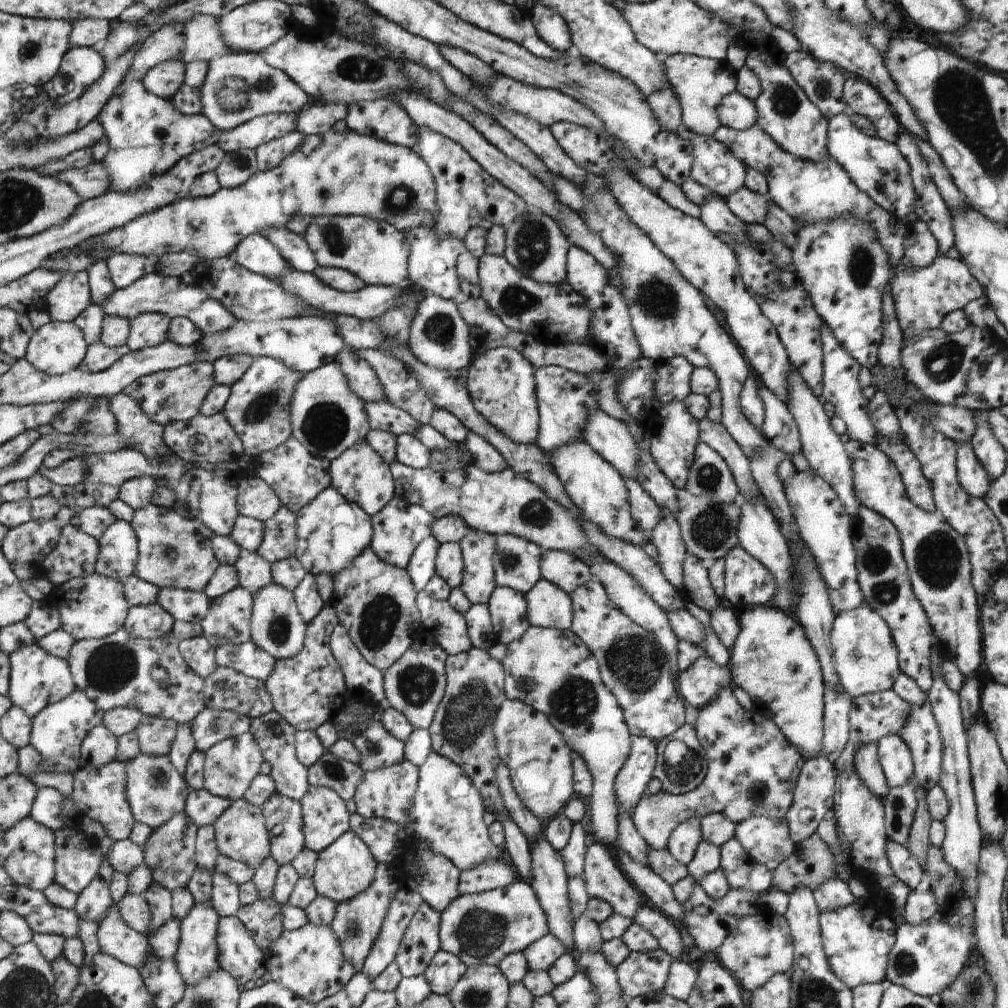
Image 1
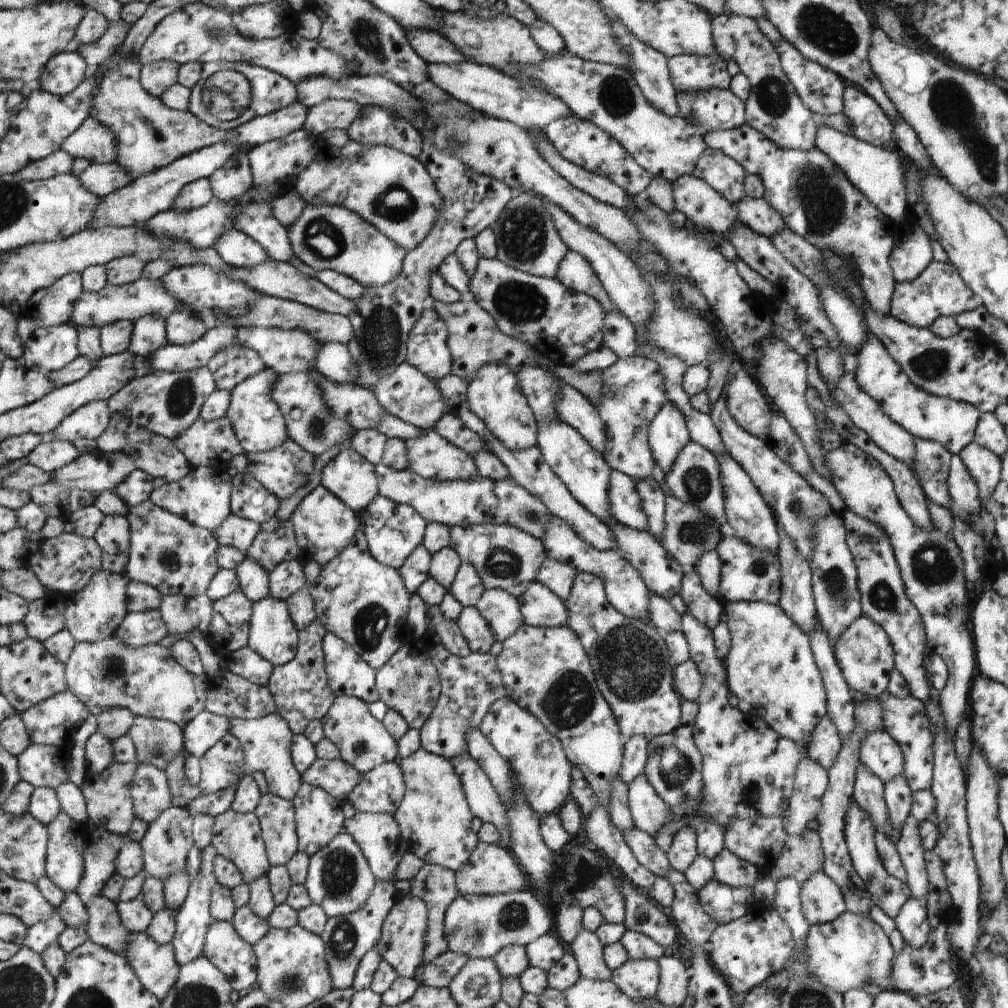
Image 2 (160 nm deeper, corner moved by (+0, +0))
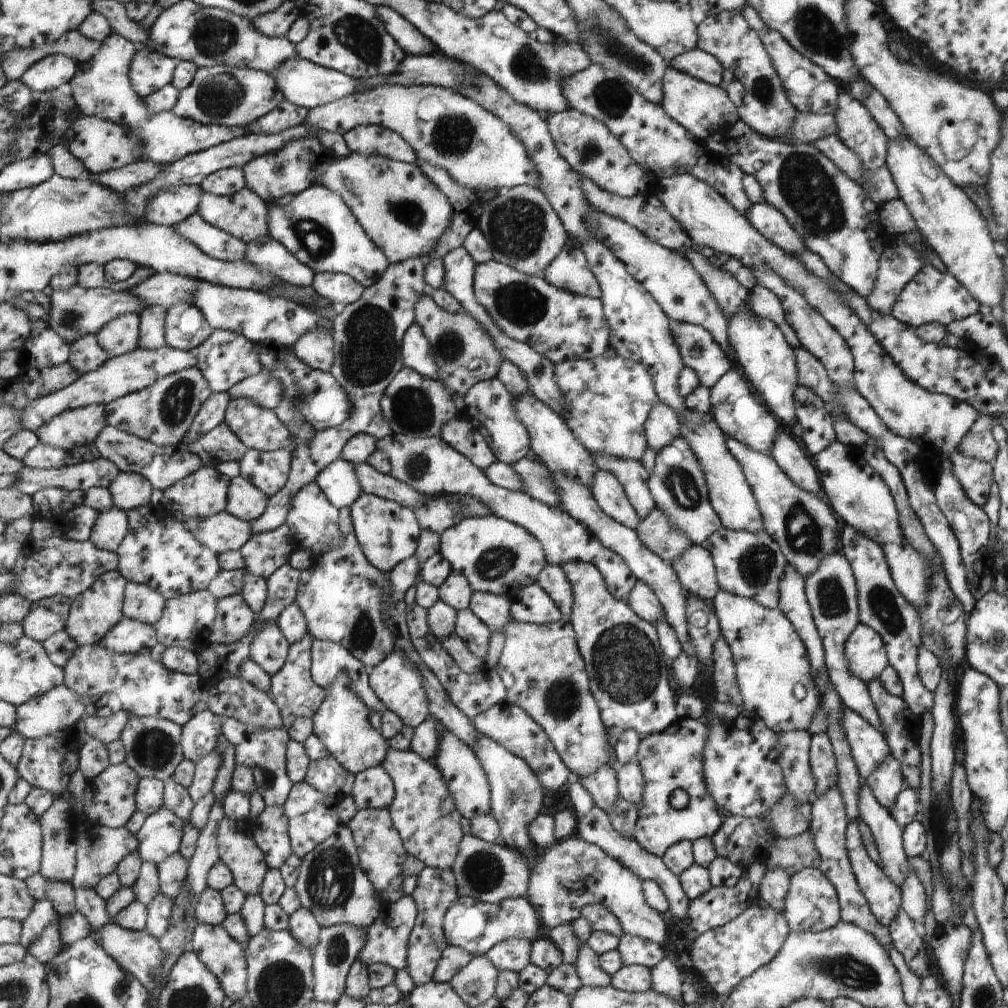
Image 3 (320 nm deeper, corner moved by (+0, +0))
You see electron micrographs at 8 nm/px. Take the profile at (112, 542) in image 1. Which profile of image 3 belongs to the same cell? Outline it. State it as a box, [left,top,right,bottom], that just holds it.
[89,506,128,553]

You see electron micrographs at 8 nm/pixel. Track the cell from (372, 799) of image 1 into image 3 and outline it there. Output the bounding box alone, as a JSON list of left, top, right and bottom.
[351,764,395,809]

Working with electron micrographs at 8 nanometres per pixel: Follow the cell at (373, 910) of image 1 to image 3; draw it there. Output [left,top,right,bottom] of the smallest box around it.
[313,925,368,1003]

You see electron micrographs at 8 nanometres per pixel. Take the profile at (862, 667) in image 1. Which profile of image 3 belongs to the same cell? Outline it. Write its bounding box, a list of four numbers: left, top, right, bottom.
[844,623,889,683]

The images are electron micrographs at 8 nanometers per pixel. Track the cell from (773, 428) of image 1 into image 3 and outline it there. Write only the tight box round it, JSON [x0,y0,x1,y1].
[771,428,829,503]

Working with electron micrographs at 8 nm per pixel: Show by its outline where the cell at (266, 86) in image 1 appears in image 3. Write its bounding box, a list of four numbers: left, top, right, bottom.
[170,65,284,127]

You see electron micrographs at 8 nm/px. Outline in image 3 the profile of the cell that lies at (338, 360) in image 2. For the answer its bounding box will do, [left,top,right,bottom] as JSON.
[293,327,334,371]

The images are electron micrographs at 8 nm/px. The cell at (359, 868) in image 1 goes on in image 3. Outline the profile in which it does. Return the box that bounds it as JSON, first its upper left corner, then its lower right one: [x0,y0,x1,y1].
[293,825,381,929]

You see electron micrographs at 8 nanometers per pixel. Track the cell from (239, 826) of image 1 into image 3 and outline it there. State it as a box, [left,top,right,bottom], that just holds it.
[217,816,269,896]

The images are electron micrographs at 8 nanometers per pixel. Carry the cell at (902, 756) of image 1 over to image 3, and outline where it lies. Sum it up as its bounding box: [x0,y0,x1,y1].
[841,704,890,780]

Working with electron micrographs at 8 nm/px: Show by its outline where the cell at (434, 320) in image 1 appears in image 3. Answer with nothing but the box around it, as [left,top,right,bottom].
[401,324,440,378]

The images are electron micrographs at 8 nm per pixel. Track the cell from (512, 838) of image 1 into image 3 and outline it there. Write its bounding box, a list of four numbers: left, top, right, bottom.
[432,729,491,820]

